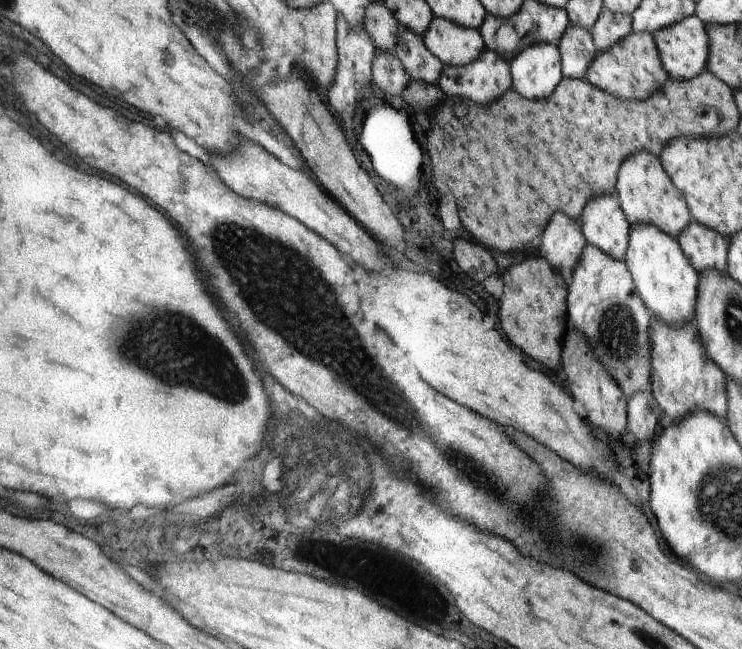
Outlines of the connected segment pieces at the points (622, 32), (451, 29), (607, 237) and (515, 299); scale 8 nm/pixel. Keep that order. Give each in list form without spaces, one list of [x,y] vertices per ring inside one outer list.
[[[603,9],[591,28],[597,54],[625,39],[633,31],[632,24],[633,16],[630,13]]]
[[[434,16],[422,37],[426,48],[437,56],[444,66],[461,67],[474,62],[486,48],[482,32],[479,30],[480,28],[456,24],[454,21]]]
[[[615,192],[590,200],[578,221],[588,245],[602,249],[615,259],[625,260],[632,226]]]
[[[536,254],[521,264],[514,264],[503,276],[504,294],[500,298],[500,320],[514,346],[546,366],[560,362],[560,336],[566,326],[566,284],[561,270]]]

